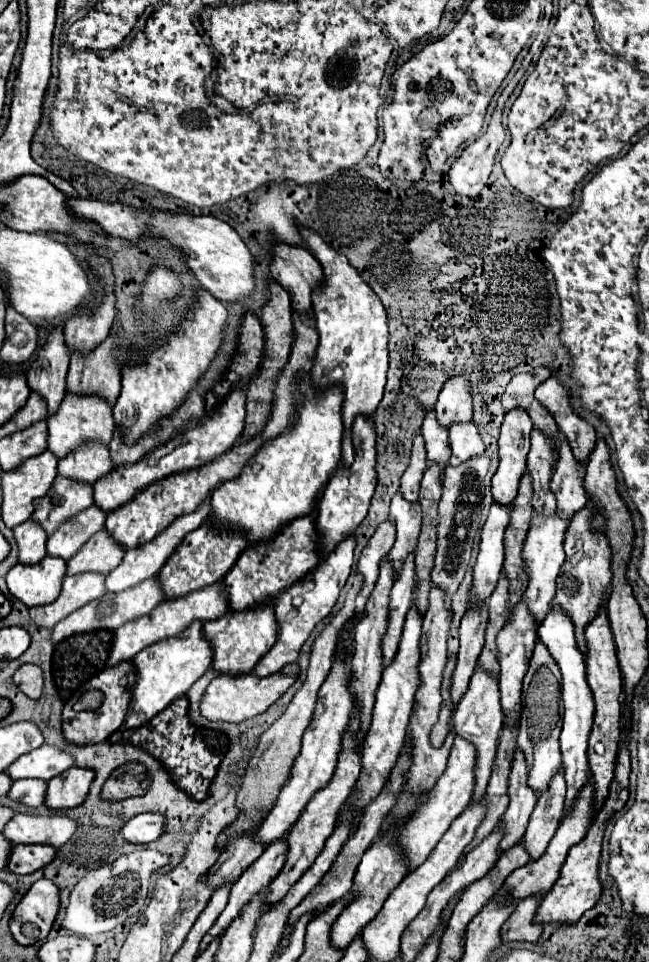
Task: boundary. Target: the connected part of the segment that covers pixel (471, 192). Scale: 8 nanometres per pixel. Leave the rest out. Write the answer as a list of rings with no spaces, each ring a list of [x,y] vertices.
[[[523,60],[520,69],[516,72],[513,79],[510,80],[508,85],[502,91],[492,115],[492,121],[490,121],[488,129],[484,131],[484,135],[482,135],[482,137],[478,137],[474,143],[470,143],[470,145],[468,145],[468,147],[462,151],[462,155],[460,155],[460,157],[454,161],[454,165],[450,167],[448,177],[450,177],[450,185],[454,187],[454,191],[456,191],[456,193],[460,193],[460,195],[466,195],[466,197],[474,199],[474,197],[478,197],[478,193],[480,193],[480,191],[482,191],[482,187],[486,185],[486,181],[488,181],[488,177],[490,177],[490,173],[492,173],[494,157],[496,157],[496,153],[498,153],[498,149],[500,149],[500,145],[504,143],[505,139],[505,129],[502,126],[502,113],[505,103],[516,88],[519,81],[522,79],[530,63],[530,61],[528,62]]]

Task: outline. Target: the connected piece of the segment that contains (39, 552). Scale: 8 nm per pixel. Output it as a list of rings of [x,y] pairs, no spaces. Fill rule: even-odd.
[[[32,519],[14,527],[14,537],[20,565],[36,565],[46,557],[46,533]]]

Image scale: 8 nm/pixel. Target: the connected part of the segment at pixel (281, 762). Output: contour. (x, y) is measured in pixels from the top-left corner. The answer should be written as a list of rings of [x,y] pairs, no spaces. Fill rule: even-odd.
[[[356,573],[354,577],[354,585],[352,589],[348,591],[348,597],[346,597],[346,603],[344,607],[340,609],[340,613],[336,615],[336,619],[332,619],[326,629],[320,633],[320,637],[314,641],[314,647],[312,647],[312,653],[310,653],[310,665],[308,665],[308,677],[304,681],[304,685],[298,689],[298,693],[292,697],[286,713],[272,725],[268,727],[262,735],[260,735],[260,741],[258,741],[258,747],[252,755],[252,761],[250,761],[250,771],[246,773],[244,777],[244,783],[238,791],[238,809],[240,809],[240,815],[238,815],[238,821],[234,821],[234,825],[230,825],[230,829],[226,829],[226,839],[230,839],[230,833],[242,833],[242,829],[250,829],[250,825],[260,825],[256,813],[258,809],[266,809],[270,811],[274,807],[274,801],[278,797],[278,791],[280,787],[286,783],[286,777],[290,775],[290,765],[294,761],[294,757],[300,753],[300,743],[302,743],[302,735],[304,731],[308,729],[308,725],[312,723],[312,715],[314,715],[314,707],[316,707],[316,701],[318,701],[318,691],[322,687],[322,683],[326,681],[328,673],[330,673],[330,665],[334,661],[334,653],[336,653],[336,641],[338,641],[338,633],[342,631],[344,623],[348,623],[352,617],[354,617],[354,599],[356,595],[362,591],[362,585],[364,585],[364,577],[360,573]]]

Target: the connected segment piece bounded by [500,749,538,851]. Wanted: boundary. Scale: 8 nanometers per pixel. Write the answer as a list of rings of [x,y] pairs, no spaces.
[[[516,749],[512,761],[512,773],[510,773],[510,805],[500,821],[502,825],[506,825],[506,837],[502,839],[500,851],[510,849],[524,837],[528,819],[538,801],[538,793],[528,785],[528,775],[530,775],[530,767],[526,765],[524,751]]]

